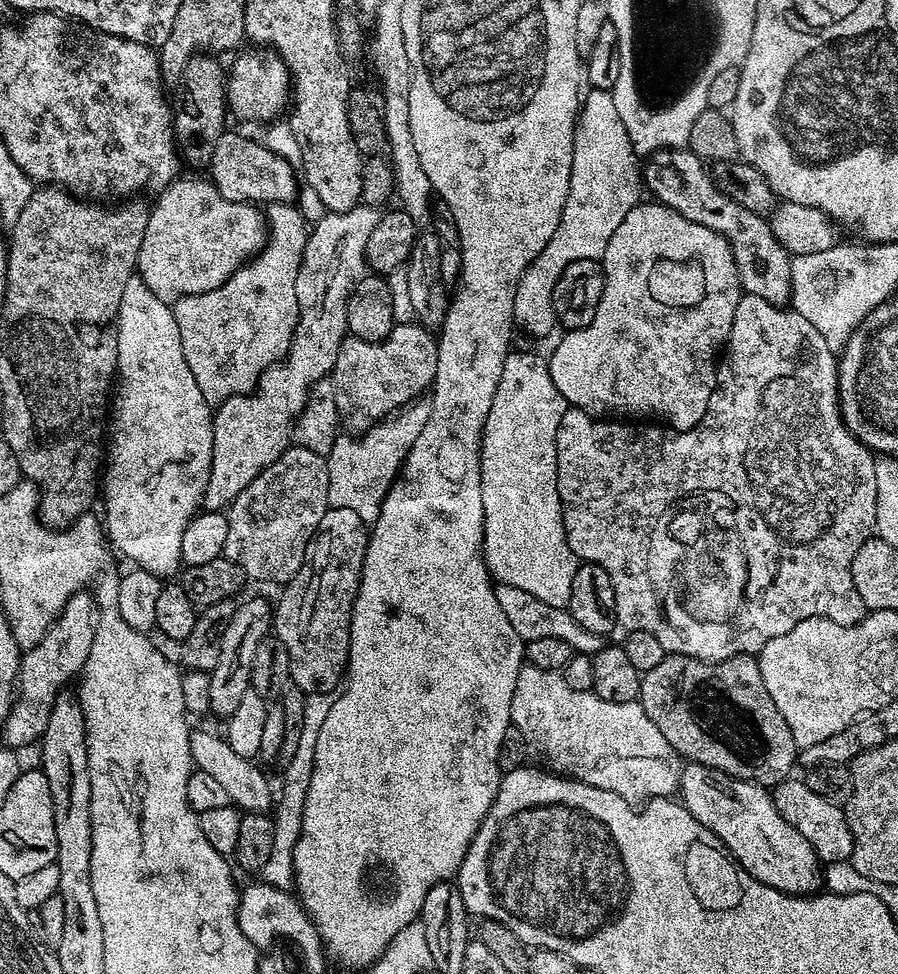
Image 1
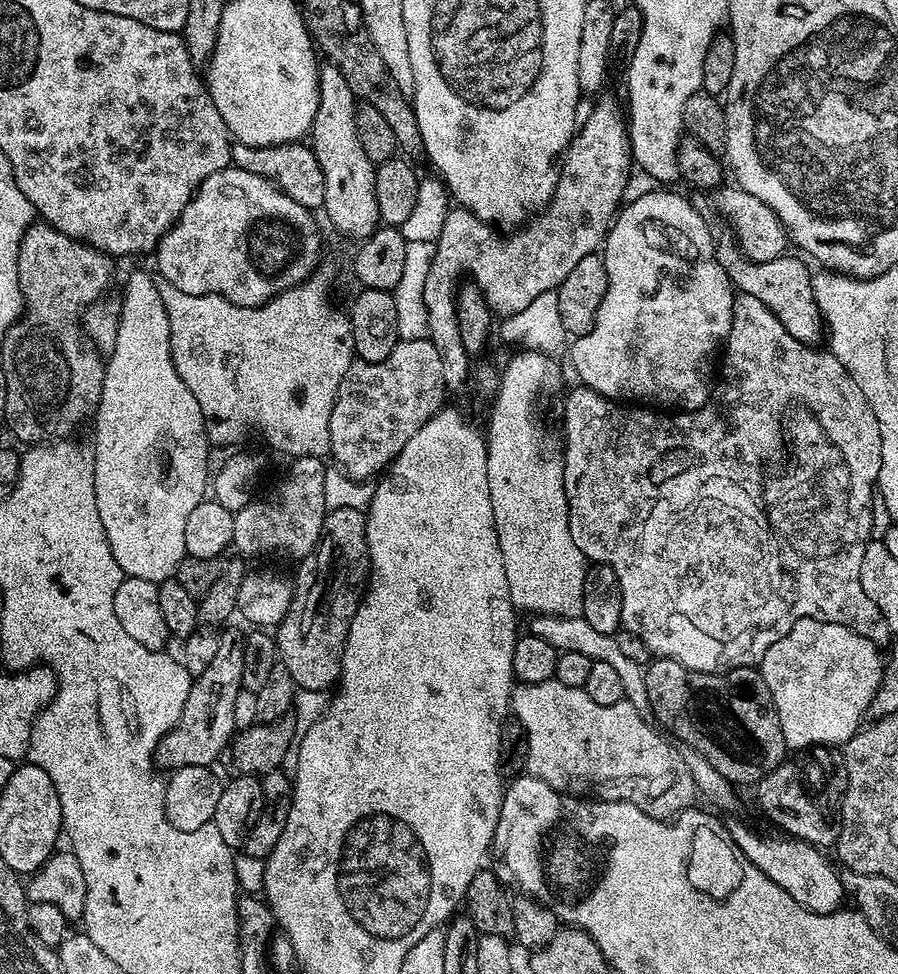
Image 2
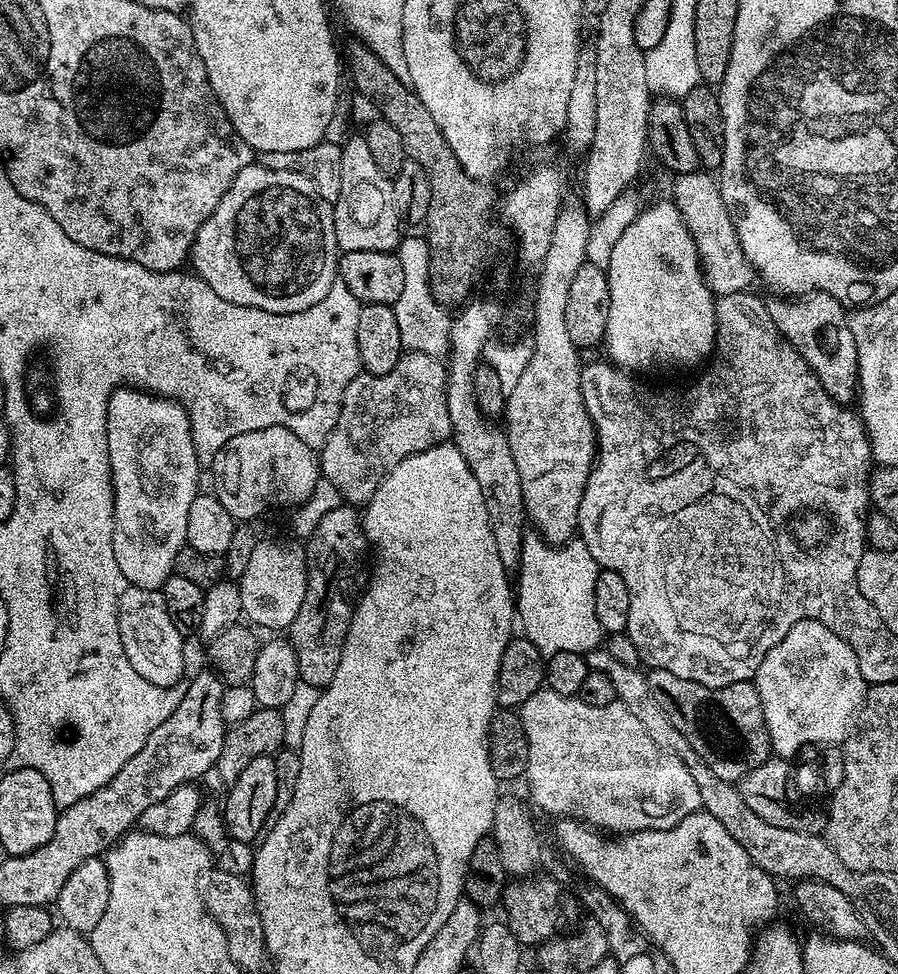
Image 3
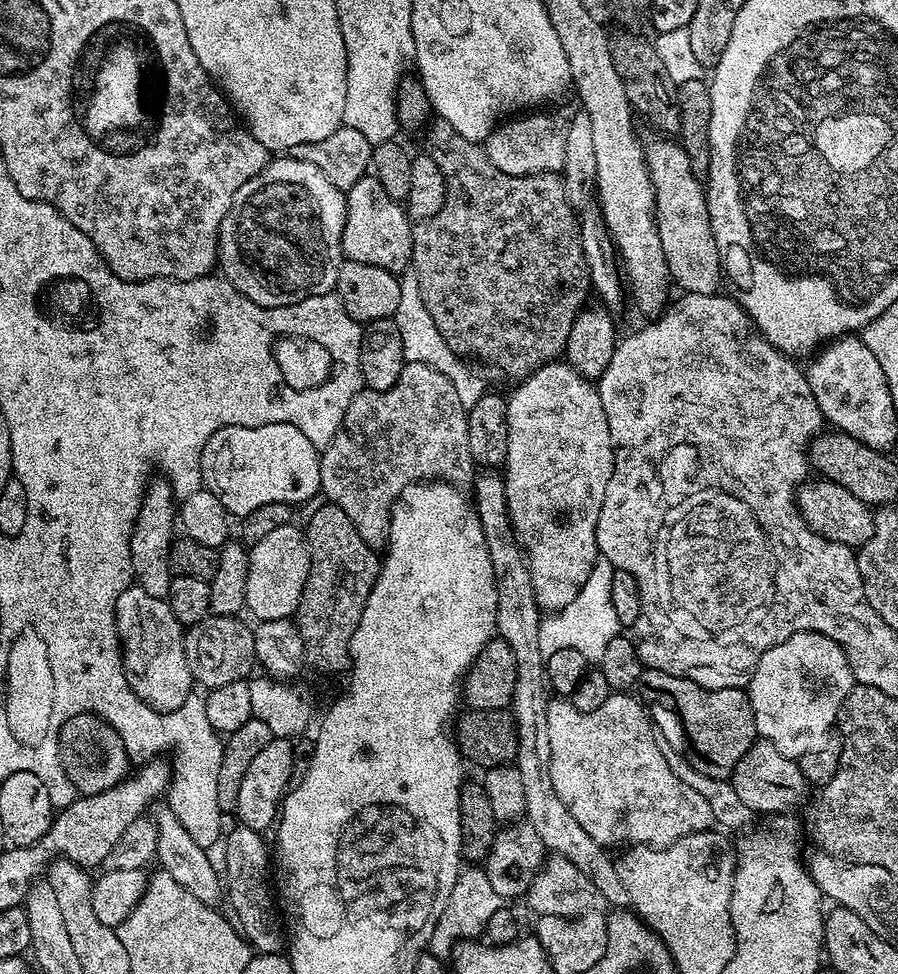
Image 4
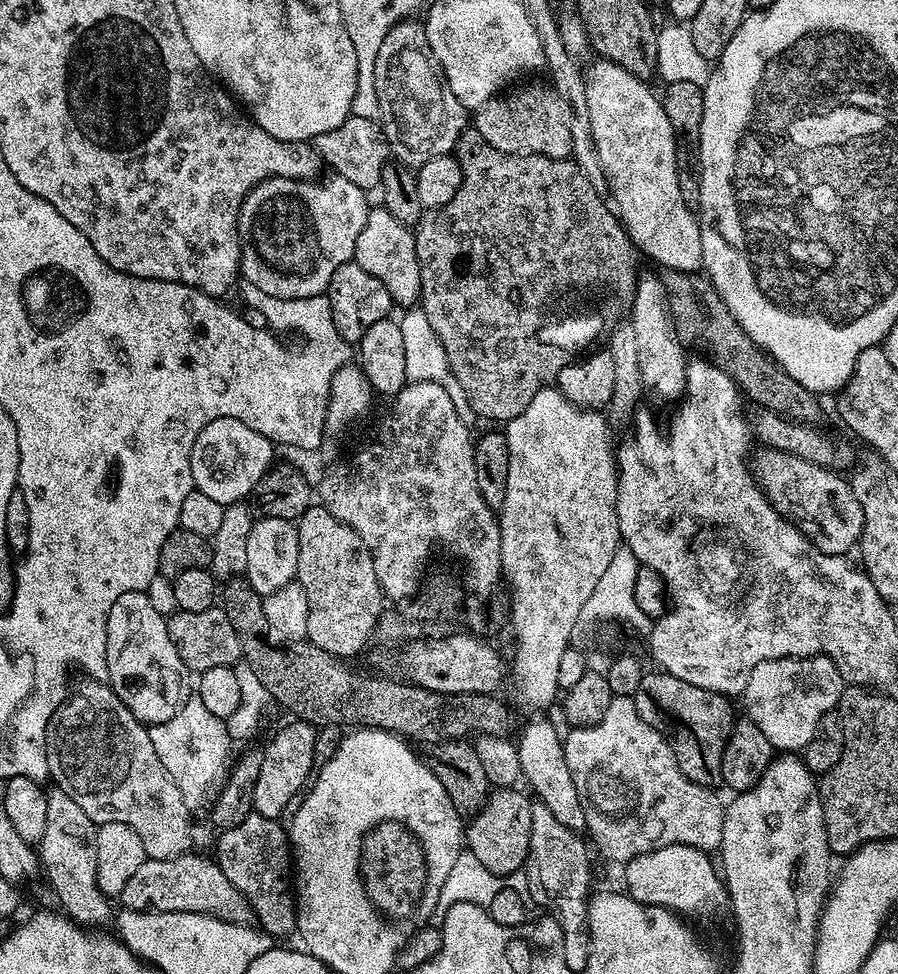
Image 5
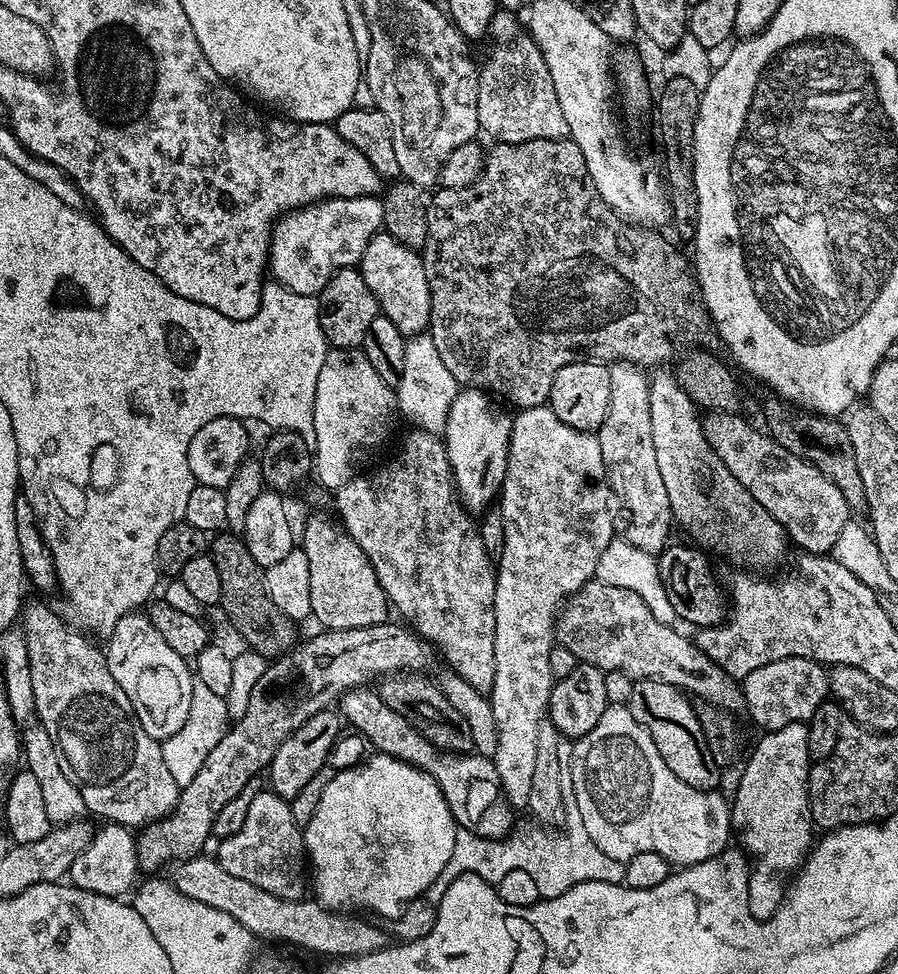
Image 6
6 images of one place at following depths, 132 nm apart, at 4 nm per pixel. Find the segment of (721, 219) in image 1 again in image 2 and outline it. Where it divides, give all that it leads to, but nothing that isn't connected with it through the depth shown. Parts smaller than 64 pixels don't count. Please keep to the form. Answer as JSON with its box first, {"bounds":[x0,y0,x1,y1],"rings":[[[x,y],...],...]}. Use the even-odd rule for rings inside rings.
{"bounds":[714,227,826,346],"rings":[[[727,227],[716,228],[714,235],[717,262],[732,279],[733,289],[750,298],[758,298],[758,302],[762,302],[762,306],[769,308],[774,314],[774,318],[778,318],[778,322],[782,322],[782,326],[786,326],[786,330],[790,334],[794,334],[794,338],[798,338],[798,342],[813,346],[819,345],[826,325],[814,298],[813,273],[808,272],[807,266],[799,260],[801,257],[785,254],[774,258],[774,262],[755,264],[753,260],[748,260],[745,256],[740,255],[737,245],[734,243],[734,237]]]}

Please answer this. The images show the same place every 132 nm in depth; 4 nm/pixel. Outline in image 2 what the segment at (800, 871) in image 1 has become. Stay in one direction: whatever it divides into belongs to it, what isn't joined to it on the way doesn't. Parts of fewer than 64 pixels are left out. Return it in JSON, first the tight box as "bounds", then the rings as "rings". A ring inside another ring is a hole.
{"bounds":[726,820,846,914],"rings":[[[740,820],[729,823],[726,831],[740,847],[742,854],[746,854],[746,858],[754,862],[754,866],[758,866],[758,870],[762,870],[762,874],[766,874],[770,882],[778,882],[778,886],[782,886],[782,890],[786,890],[786,894],[790,894],[790,898],[798,902],[798,906],[814,914],[841,911],[843,904],[840,903],[846,900],[846,893],[840,881],[840,873],[835,867],[832,869],[831,862],[824,857],[827,855],[821,849],[784,834],[759,836],[750,825],[743,824]]]}

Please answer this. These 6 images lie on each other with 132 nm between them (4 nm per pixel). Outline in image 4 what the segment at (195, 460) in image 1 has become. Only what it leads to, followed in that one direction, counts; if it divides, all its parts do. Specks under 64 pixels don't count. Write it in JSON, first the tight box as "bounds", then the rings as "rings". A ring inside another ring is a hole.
{"bounds":[130,478,178,600],"rings":[[[163,478],[156,479],[156,481],[153,479],[144,489],[144,501],[140,503],[140,513],[132,526],[130,558],[135,583],[142,590],[146,590],[146,594],[154,594],[154,598],[163,600],[168,595],[173,578],[168,559],[174,539],[172,523],[173,526],[177,523],[178,508],[174,503],[172,485]]]}

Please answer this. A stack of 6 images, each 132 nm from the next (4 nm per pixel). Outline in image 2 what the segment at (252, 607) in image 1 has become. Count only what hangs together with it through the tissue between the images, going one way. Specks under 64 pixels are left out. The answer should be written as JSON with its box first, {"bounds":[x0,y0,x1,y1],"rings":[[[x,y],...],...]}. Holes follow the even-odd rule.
{"bounds":[154,626,245,770],"rings":[[[228,626],[219,633],[220,645],[210,661],[210,666],[201,676],[195,677],[192,689],[186,698],[186,706],[182,706],[182,714],[178,722],[160,740],[154,757],[161,769],[175,770],[186,766],[212,766],[220,755],[225,755],[237,731],[234,722],[234,702],[238,702],[238,694],[242,690],[240,679],[244,673],[245,633]]]}

